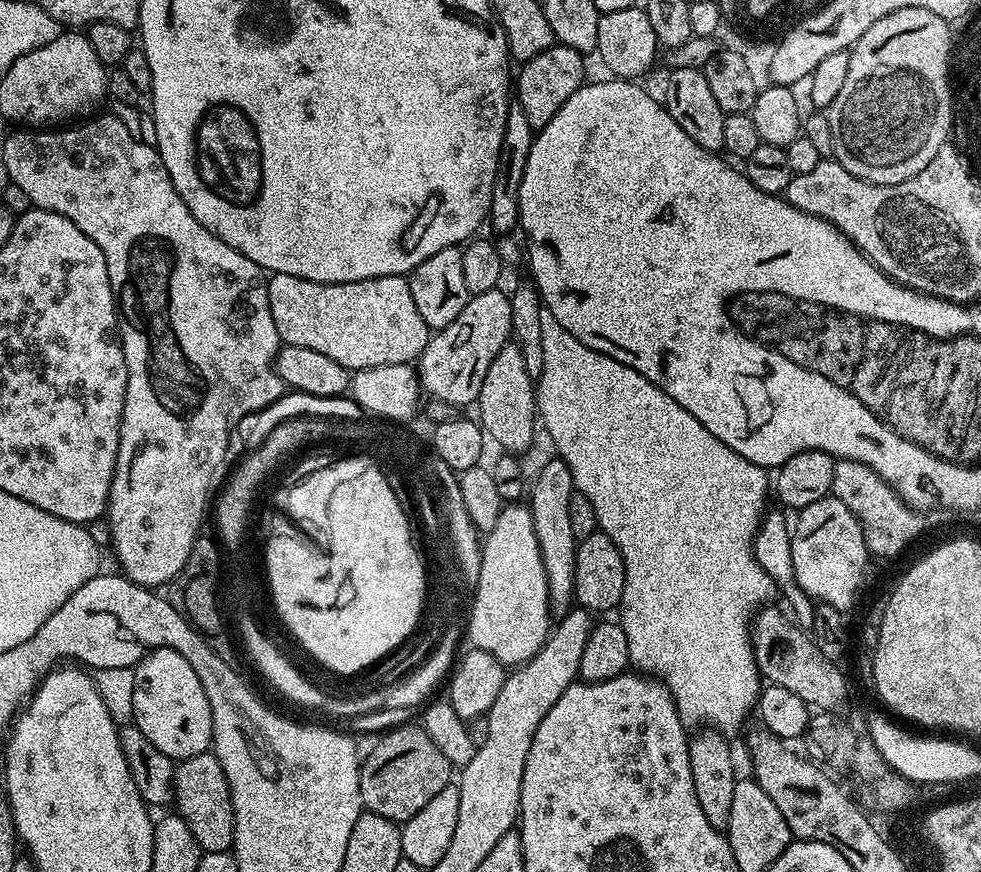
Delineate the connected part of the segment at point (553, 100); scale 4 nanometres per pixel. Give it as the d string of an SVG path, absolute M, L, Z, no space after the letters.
M553 44L550 50L542 50L542 54L523 61L520 77L514 80L514 100L522 106L522 114L526 114L526 122L530 122L533 130L539 130L562 110L566 98L574 94L586 83L584 76L585 53L574 50L565 44Z

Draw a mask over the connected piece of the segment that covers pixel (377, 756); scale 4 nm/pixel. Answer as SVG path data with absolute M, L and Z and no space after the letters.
M396 726L385 731L381 739L363 757L360 765L360 803L367 811L387 820L403 822L414 818L434 794L453 783L454 769L446 754L430 742L423 728Z

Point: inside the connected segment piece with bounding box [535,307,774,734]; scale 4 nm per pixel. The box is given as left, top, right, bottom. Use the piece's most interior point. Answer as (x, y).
(683, 509)

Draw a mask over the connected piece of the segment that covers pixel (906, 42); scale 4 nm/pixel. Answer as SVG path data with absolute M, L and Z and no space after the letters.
M926 6L923 8L903 8L902 10L894 10L894 14L886 14L882 18L878 18L878 22L874 22L874 26L870 26L870 30L866 30L866 34L862 34L862 38L858 38L858 42L852 45L848 55L850 66L846 70L846 82L842 86L842 90L838 90L838 98L834 98L832 105L827 108L826 115L830 122L830 138L834 138L832 156L858 179L871 184L906 182L906 178L914 178L914 174L918 174L918 170L927 166L930 158L934 158L934 154L938 154L942 145L949 143L952 131L952 97L948 95L948 90L945 87L944 61L945 52L954 50L954 42L952 42L952 32L948 26L950 26L949 21L944 16L930 14L930 10Z

